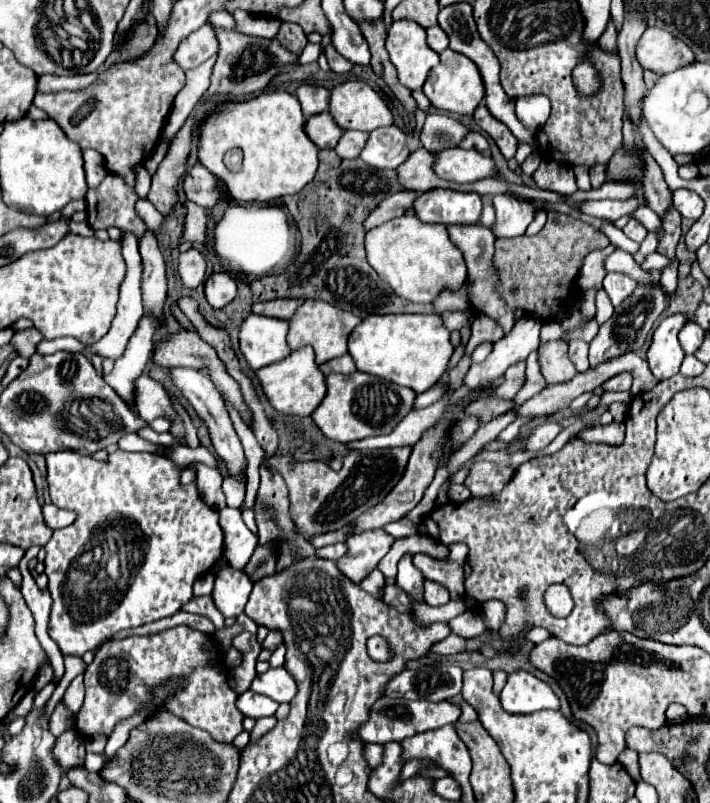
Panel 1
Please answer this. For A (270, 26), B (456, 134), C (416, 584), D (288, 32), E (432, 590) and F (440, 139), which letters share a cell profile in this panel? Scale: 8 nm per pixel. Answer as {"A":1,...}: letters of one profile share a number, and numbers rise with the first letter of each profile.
{"A":1,"B":2,"C":3,"D":4,"E":5,"F":2}

